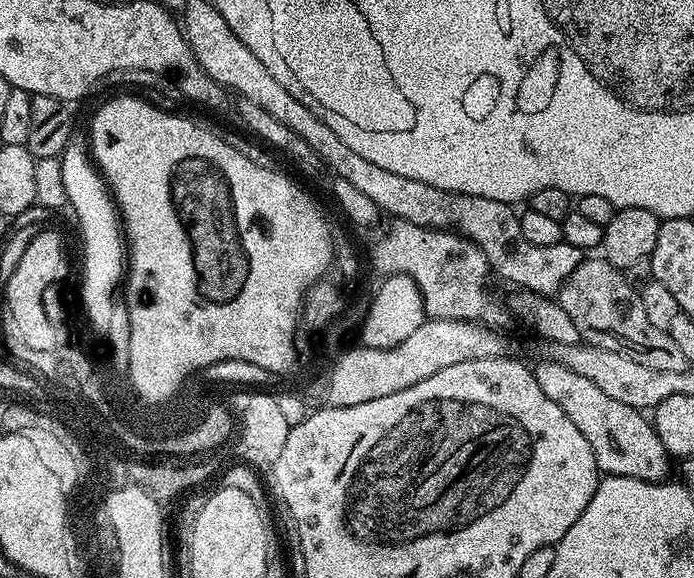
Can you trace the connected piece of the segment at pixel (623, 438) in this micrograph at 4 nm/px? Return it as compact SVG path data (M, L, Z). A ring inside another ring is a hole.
M545 359L544 364L535 365L538 386L546 393L546 398L558 402L566 413L566 418L582 430L586 442L590 442L590 450L594 450L596 467L604 476L633 476L639 480L649 480L651 484L667 481L670 457L666 446L662 446L662 438L658 438L653 421L648 420L643 411L634 406L626 406L622 402L614 402L610 394L598 390L590 378L582 378L582 374L574 374L557 360Z

